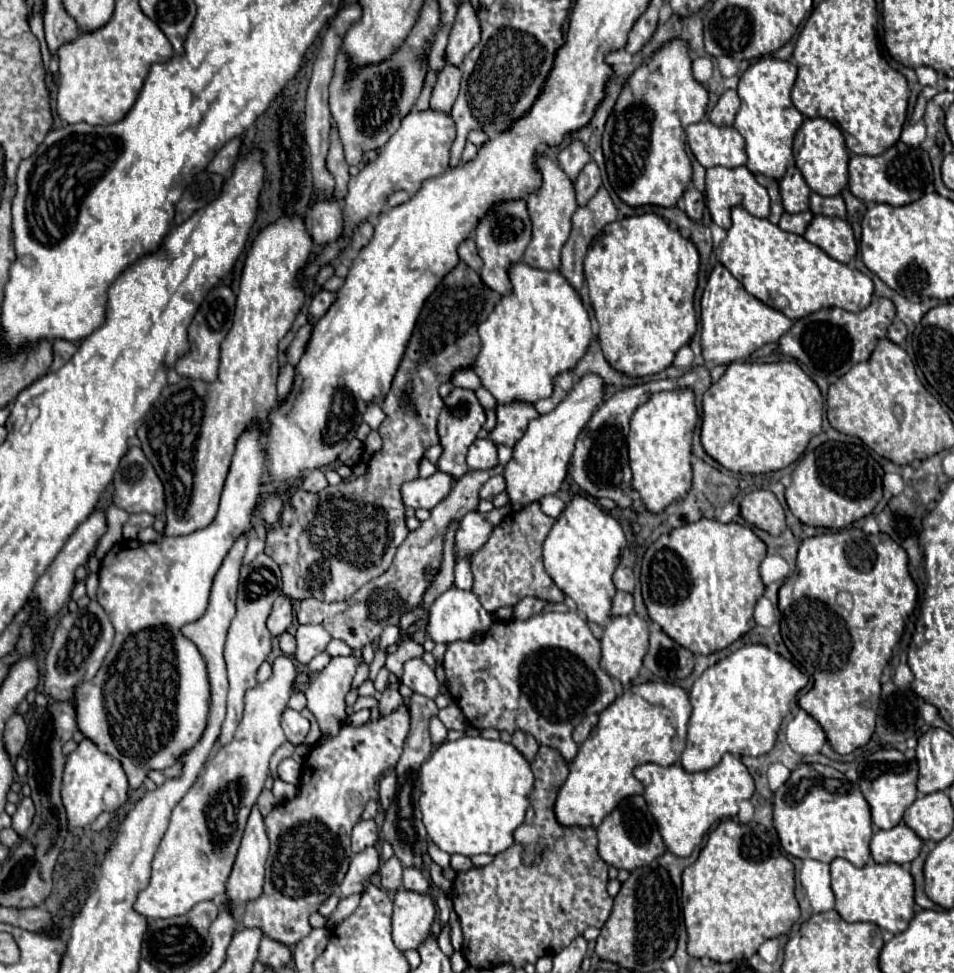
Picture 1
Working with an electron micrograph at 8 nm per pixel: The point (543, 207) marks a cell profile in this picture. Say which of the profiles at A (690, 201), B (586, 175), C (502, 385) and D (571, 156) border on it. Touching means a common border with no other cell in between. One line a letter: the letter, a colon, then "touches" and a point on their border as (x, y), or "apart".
A: apart
B: touches (575, 193)
C: touches (538, 267)
D: touches (562, 169)

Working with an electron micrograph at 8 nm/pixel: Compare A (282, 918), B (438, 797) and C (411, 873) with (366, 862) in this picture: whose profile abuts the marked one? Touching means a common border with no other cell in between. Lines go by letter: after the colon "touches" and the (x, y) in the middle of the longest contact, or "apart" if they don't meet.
A: touches (346, 872)
B: apart
C: apart

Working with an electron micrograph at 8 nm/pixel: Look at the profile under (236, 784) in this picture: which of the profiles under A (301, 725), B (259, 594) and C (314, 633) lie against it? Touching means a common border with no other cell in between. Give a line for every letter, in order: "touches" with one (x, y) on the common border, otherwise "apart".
A: touches (281, 723)
B: touches (241, 716)
C: touches (295, 661)

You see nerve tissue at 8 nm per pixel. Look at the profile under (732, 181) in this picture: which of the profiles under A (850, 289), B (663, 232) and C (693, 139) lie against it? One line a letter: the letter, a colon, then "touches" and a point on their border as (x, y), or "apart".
A: touches (746, 210)
B: apart
C: touches (725, 166)

